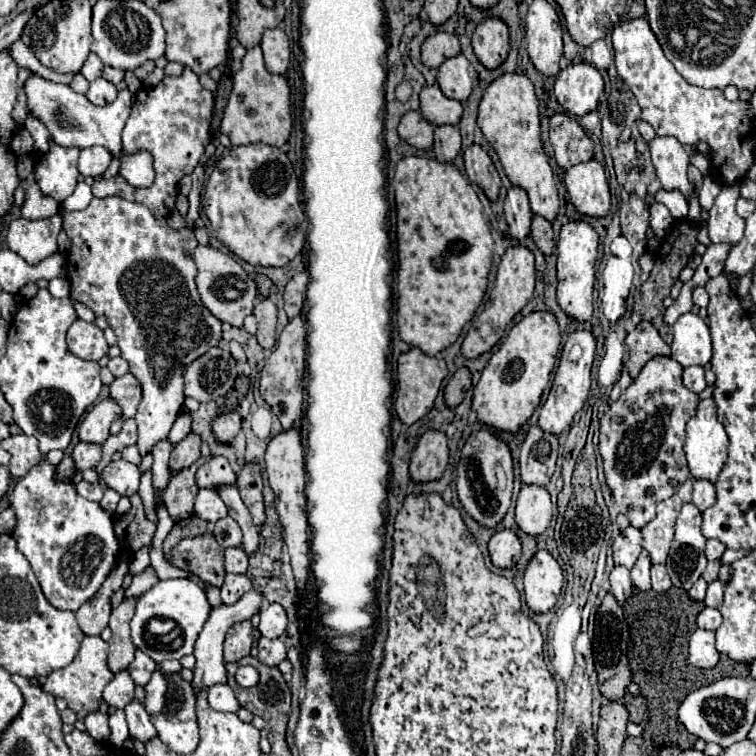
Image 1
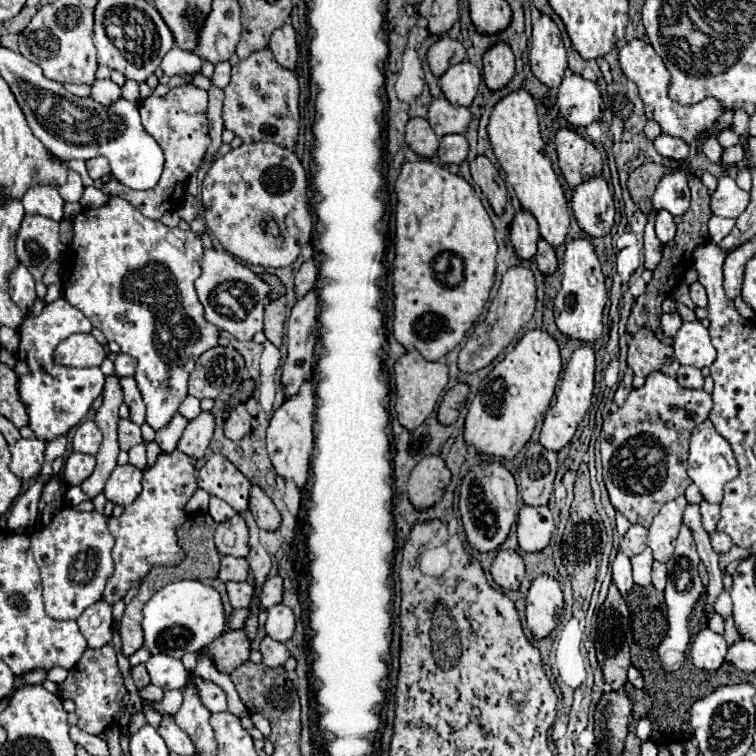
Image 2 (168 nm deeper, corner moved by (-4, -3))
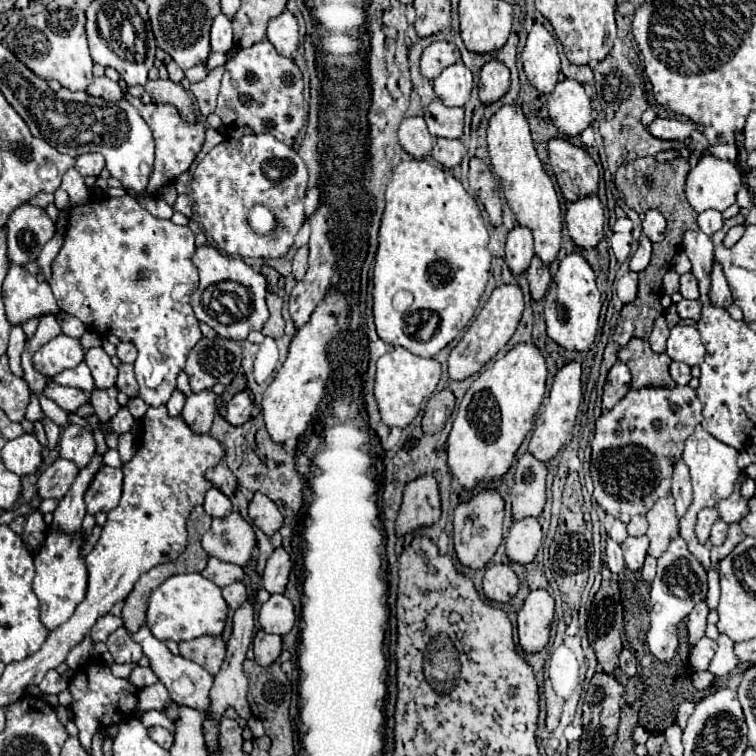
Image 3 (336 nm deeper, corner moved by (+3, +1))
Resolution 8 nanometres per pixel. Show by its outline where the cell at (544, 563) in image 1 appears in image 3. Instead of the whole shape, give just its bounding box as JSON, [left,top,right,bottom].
[517,591,553,653]

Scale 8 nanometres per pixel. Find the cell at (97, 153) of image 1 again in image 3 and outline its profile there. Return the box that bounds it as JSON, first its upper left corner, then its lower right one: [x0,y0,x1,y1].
[75,153,105,177]

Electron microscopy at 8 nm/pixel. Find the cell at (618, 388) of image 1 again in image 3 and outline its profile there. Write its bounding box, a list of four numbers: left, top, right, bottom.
[603,363,631,409]

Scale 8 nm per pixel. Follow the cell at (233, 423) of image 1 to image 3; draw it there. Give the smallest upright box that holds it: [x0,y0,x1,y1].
[225,391,253,425]

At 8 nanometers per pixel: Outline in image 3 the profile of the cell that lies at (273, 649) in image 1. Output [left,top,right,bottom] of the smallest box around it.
[253,629,281,665]

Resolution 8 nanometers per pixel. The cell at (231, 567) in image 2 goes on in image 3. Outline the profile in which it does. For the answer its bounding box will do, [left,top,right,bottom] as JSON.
[201,557,245,587]

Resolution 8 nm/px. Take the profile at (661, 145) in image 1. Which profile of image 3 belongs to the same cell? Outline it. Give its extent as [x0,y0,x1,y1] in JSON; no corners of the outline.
[647,115,695,141]

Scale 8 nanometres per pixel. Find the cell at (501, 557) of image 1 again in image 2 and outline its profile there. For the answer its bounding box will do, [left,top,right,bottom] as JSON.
[490,549,524,589]

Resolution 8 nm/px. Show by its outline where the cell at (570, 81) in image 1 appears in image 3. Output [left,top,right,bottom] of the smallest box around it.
[547,81,593,137]

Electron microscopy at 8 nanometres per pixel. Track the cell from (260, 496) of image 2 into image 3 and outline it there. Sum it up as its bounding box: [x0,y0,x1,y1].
[249,493,283,537]

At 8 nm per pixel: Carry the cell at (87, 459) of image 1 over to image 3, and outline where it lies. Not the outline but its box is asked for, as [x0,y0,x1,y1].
[37,459,79,499]

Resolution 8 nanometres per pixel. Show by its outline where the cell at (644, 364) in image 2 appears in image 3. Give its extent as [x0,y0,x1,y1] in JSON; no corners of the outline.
[619,339,675,389]

